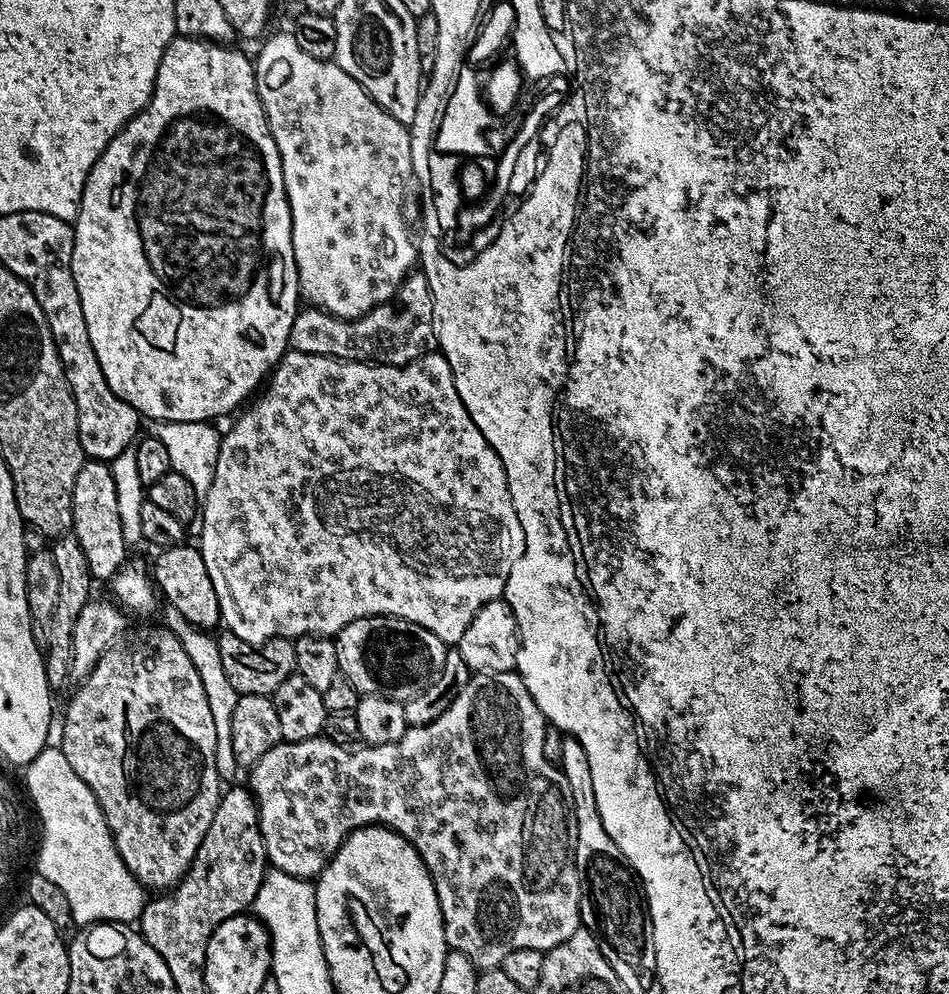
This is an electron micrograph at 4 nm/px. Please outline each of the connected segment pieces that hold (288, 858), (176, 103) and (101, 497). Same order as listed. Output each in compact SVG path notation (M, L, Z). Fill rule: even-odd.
M477 672L469 675L466 686L434 718L429 724L417 728L408 727L396 742L385 744L364 744L351 752L343 748L341 741L329 738L323 734L314 738L306 738L302 742L289 740L275 744L250 769L252 784L250 791L256 797L258 814L260 815L260 829L264 845L268 851L271 867L277 872L285 872L303 880L312 880L319 876L327 866L332 855L336 853L340 844L356 828L367 828L369 824L379 824L385 828L393 828L400 836L404 836L418 850L430 878L434 882L434 890L438 894L440 913L444 919L444 940L449 949L461 952L470 957L477 969L487 970L495 968L511 954L513 950L533 948L539 952L547 952L549 948L558 946L574 934L580 922L580 879L576 873L576 819L574 818L574 802L570 794L570 782L566 782L564 771L553 761L548 759L544 752L544 730L546 721L538 710L530 690L522 682L519 672Z
M182 35L168 43L158 66L150 102L124 125L108 143L98 162L94 162L80 199L80 213L74 221L76 241L72 251L72 273L86 318L86 330L90 330L90 346L94 346L94 354L98 354L98 366L102 366L110 390L134 406L141 417L148 419L149 416L152 422L212 422L217 419L215 416L234 411L256 387L259 389L265 383L276 363L289 351L290 326L294 326L294 318L302 304L292 241L292 215L282 178L282 158L278 146L274 146L256 89L253 61L232 47Z
M88 458L85 459L82 470L78 470L78 478L74 482L71 535L78 538L86 553L86 563L90 565L93 581L111 581L129 559L130 548L122 536L122 515L119 514L113 465Z

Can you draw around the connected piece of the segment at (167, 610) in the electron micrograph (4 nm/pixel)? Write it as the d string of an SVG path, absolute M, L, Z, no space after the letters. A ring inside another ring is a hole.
M166 604L161 609L161 614L163 625L182 643L183 650L189 655L194 668L198 671L198 676L202 681L207 702L210 705L210 712L214 719L215 768L218 770L219 778L223 783L231 783L232 781L230 780L235 778L236 772L238 773L238 765L236 763L236 755L233 754L233 740L230 738L230 720L233 717L239 693L234 690L234 686L226 678L226 672L221 662L219 641L209 631L194 627L188 619L183 618L182 614L174 606Z

